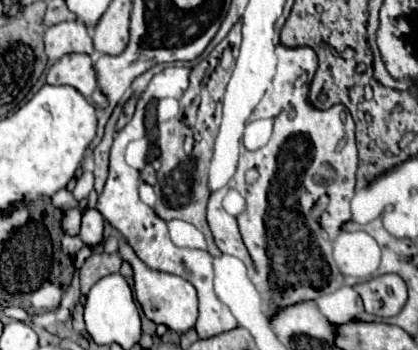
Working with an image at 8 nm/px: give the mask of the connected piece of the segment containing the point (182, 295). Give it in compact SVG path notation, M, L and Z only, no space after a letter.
M123 237L119 241L119 255L123 257L123 261L127 261L133 267L135 297L137 297L143 313L153 323L163 323L169 329L175 329L179 333L185 333L191 327L195 327L195 321L197 321L197 291L189 281L185 281L177 275L171 275L171 273L149 269L145 263L141 263L141 259L135 255L135 251L129 247L129 243Z

